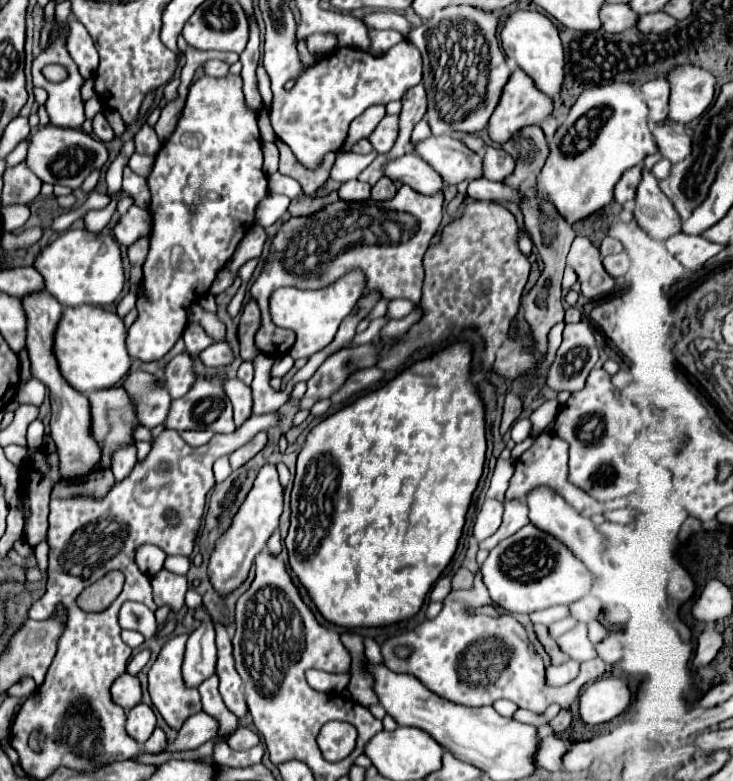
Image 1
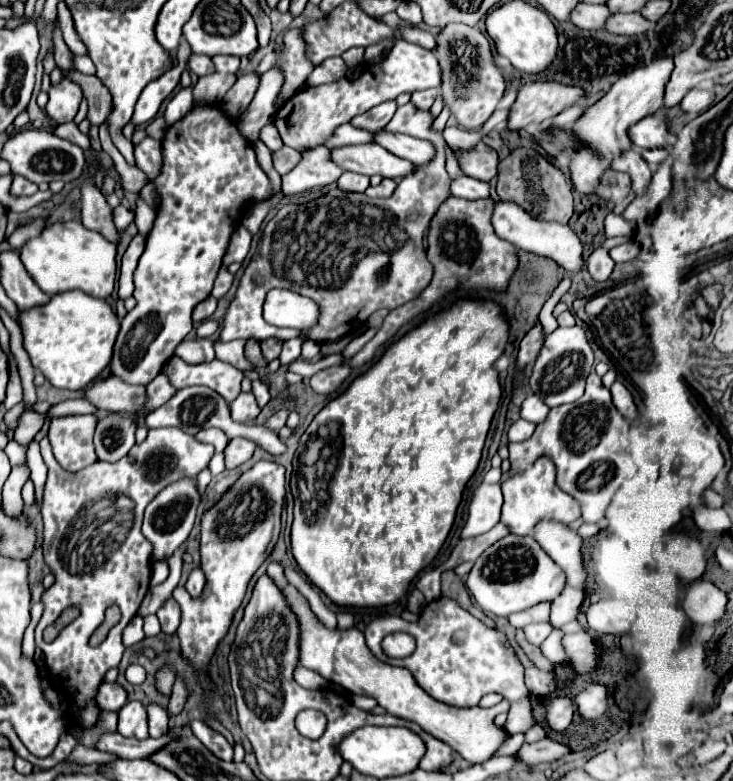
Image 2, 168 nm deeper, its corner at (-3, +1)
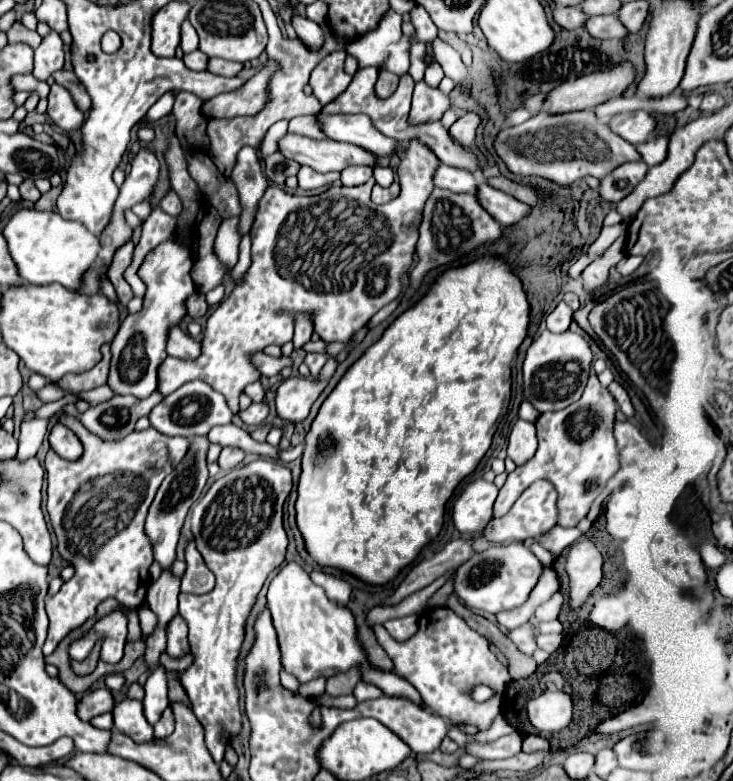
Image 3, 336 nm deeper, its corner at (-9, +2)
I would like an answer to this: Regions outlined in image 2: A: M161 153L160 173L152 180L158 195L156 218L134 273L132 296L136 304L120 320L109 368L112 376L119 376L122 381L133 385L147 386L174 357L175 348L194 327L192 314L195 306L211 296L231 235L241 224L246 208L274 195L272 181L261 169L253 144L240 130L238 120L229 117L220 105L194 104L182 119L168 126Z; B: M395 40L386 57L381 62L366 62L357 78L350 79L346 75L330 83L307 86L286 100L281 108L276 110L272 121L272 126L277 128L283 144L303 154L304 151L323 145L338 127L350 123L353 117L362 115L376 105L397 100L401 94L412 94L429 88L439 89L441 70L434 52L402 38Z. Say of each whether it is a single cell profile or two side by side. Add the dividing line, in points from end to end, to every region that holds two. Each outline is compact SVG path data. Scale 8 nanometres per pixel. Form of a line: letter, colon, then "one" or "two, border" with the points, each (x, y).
A: one
B: one

